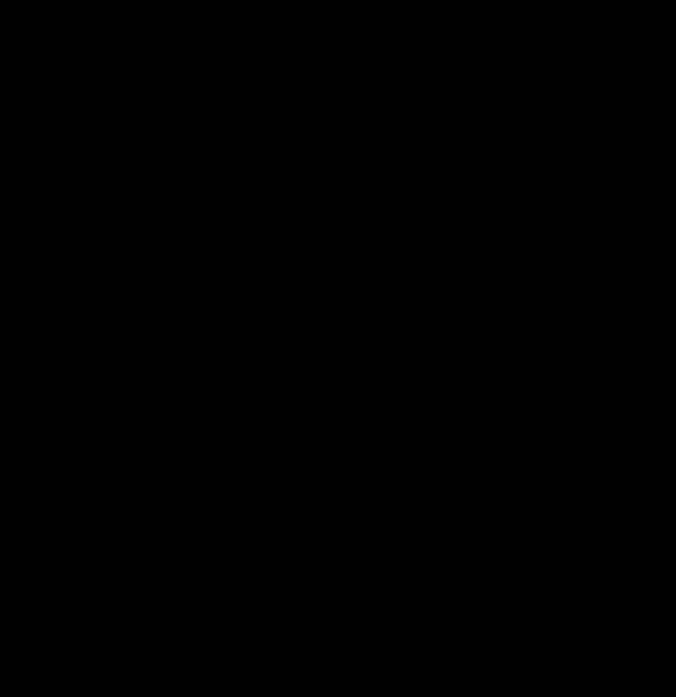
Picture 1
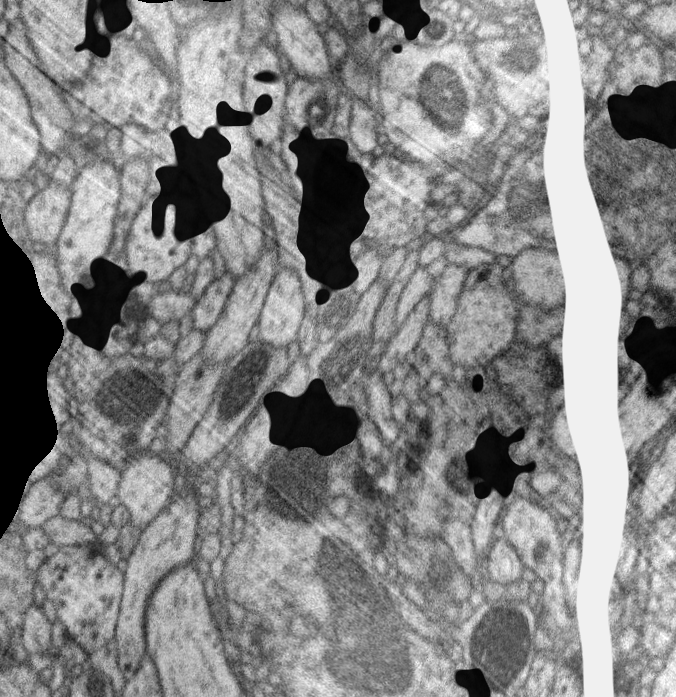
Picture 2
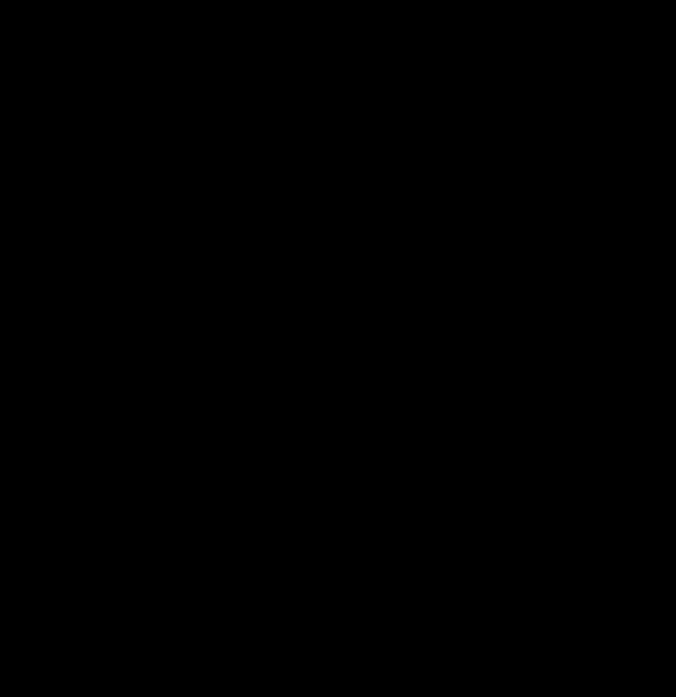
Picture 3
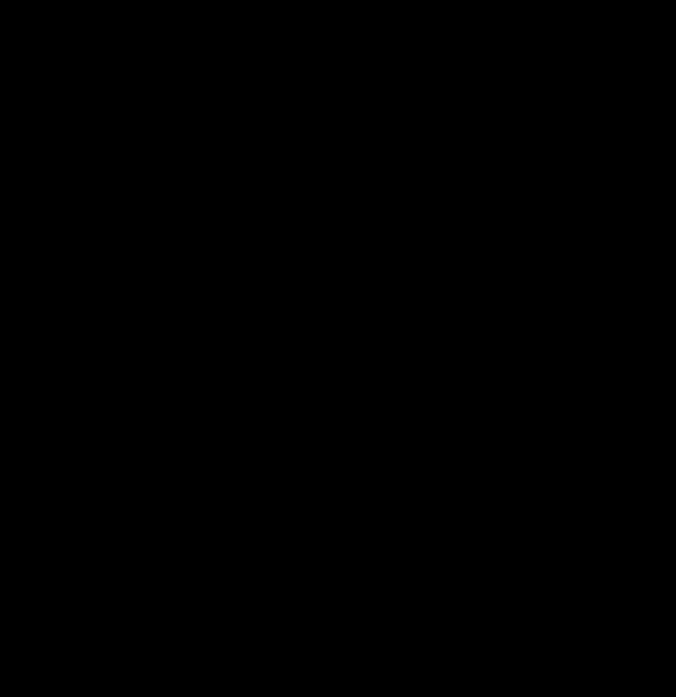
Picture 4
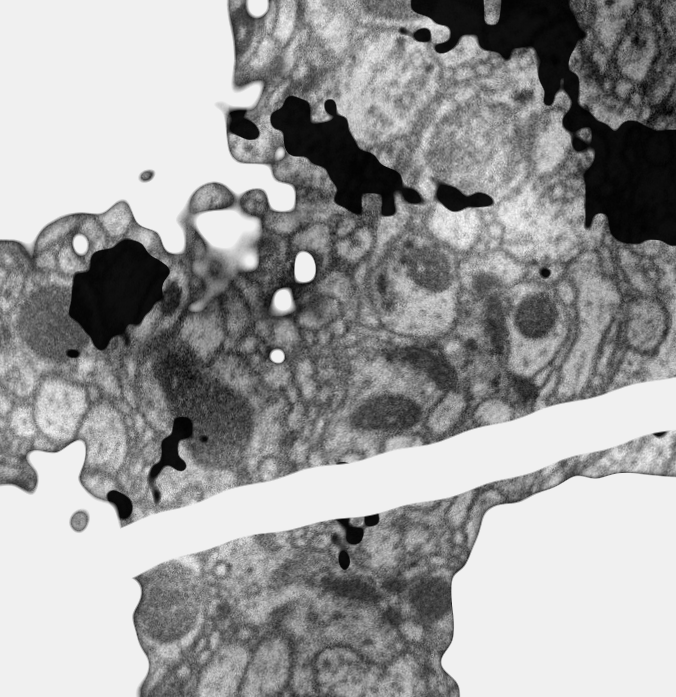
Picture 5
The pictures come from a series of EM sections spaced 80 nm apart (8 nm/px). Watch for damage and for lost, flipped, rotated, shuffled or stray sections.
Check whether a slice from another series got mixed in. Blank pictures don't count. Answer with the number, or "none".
none

